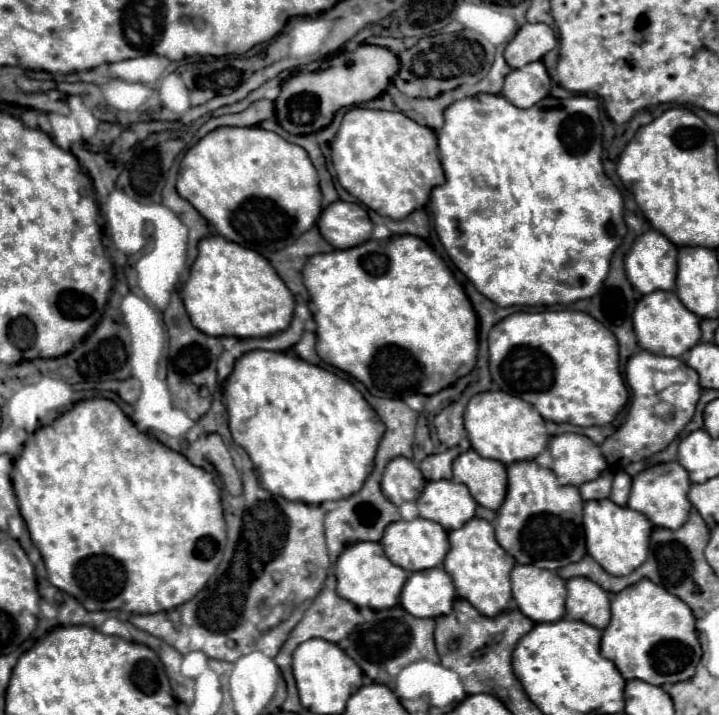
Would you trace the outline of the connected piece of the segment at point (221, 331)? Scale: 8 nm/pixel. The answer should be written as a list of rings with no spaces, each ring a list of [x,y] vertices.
[[[210,235],[198,243],[198,257],[192,263],[190,277],[182,289],[182,301],[192,325],[212,337],[270,337],[284,331],[290,325],[294,313],[294,297],[290,289],[284,285],[284,281],[278,277],[274,267],[260,253],[234,245],[232,241],[226,241],[222,235]]]

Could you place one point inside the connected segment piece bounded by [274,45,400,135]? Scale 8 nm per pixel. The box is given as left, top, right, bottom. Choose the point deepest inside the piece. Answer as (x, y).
(308, 102)

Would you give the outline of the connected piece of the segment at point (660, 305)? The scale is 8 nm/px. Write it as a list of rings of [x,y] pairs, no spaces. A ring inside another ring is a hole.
[[[654,291],[644,295],[634,309],[634,331],[638,343],[658,355],[682,357],[700,341],[700,317],[690,313],[674,291]]]

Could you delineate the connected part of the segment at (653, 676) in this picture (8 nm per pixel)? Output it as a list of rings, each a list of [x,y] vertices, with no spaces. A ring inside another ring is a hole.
[[[642,579],[614,597],[612,621],[602,635],[602,655],[614,661],[624,679],[642,679],[652,685],[686,681],[694,677],[702,657],[694,623],[696,617],[682,599],[650,579]]]

